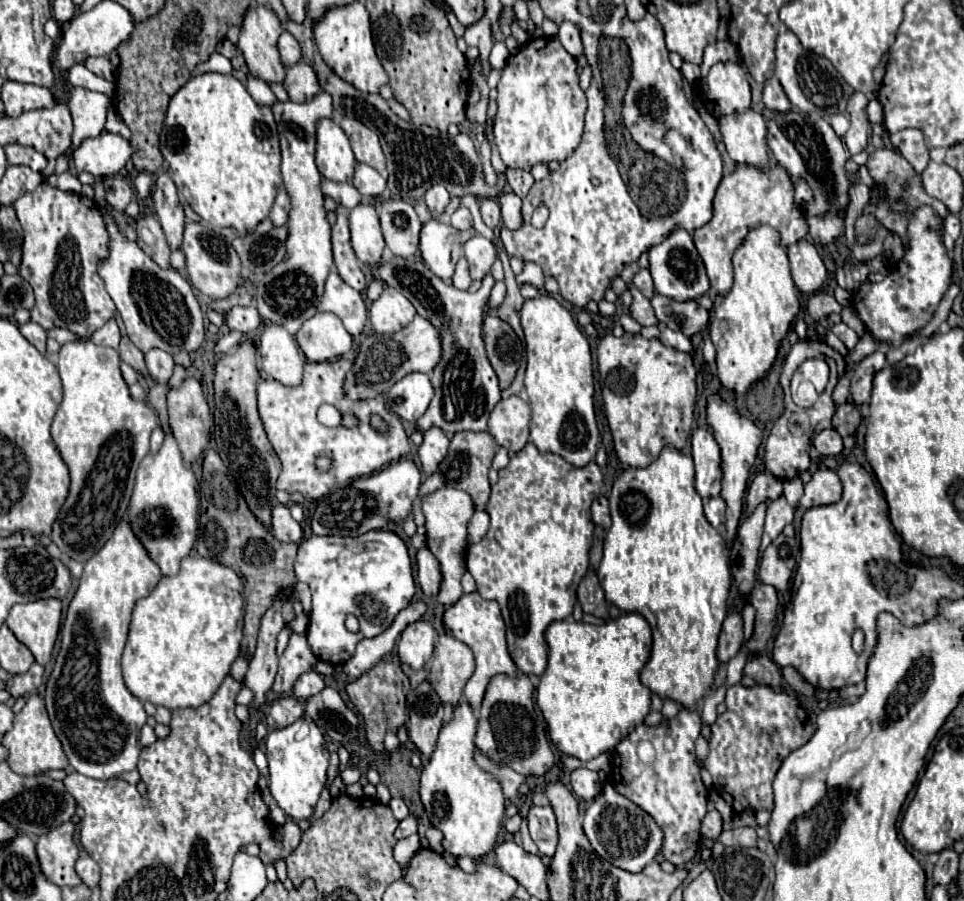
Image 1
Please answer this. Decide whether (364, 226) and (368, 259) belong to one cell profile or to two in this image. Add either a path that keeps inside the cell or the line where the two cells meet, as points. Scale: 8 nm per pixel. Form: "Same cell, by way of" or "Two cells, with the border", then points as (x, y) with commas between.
Same cell, by way of (367, 257)

